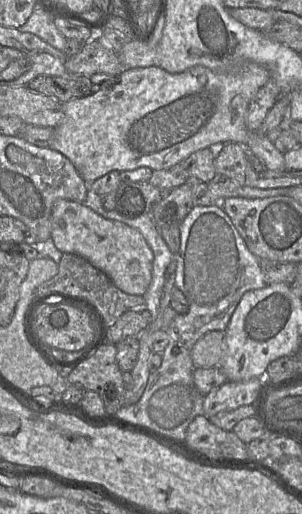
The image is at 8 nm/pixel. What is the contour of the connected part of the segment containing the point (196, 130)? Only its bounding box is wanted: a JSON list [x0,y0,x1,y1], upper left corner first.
[48,62,286,189]

